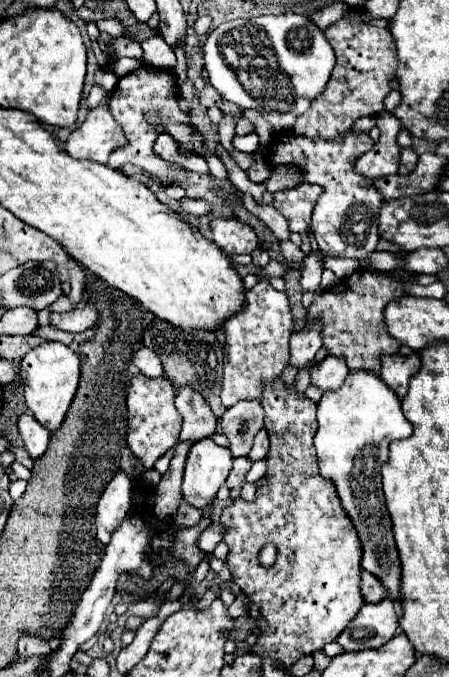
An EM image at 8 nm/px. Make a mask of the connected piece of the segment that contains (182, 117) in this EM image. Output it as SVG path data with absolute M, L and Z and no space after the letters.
M140 66L138 70L122 76L116 84L116 88L110 94L110 112L114 116L114 120L122 126L126 138L130 140L128 146L120 146L110 154L108 166L112 168L120 168L126 162L132 162L136 166L140 166L152 180L156 180L162 186L174 186L174 184L182 184L188 180L188 170L184 166L178 166L170 160L164 160L162 156L158 156L154 152L154 142L160 134L166 132L164 124L160 120L156 120L154 124L146 122L146 116L154 116L154 118L170 118L174 122L182 122L190 128L196 128L190 120L188 112L182 112L178 106L178 96L176 96L176 76L170 70L162 70L162 68L152 68L152 66Z

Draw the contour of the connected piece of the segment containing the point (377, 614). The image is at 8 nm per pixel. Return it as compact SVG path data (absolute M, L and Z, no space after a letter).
M384 598L376 604L364 604L356 614L356 618L336 638L336 642L346 652L380 648L398 632L400 632L400 618L396 614L396 608L390 598Z

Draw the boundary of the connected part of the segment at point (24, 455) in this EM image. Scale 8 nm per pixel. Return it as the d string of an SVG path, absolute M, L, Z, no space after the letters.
M11 447L9 451L15 455L16 462L19 462L25 467L27 467L28 469L32 470L34 466L34 461L25 448Z

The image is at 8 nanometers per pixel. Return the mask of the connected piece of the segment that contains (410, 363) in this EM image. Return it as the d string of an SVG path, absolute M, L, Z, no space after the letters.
M418 354L412 356L384 356L382 358L382 374L380 378L394 390L394 394L402 400L408 392L410 374L418 370Z

